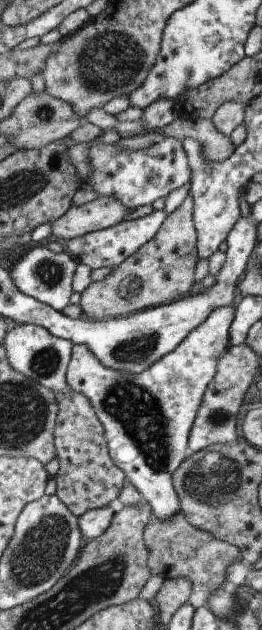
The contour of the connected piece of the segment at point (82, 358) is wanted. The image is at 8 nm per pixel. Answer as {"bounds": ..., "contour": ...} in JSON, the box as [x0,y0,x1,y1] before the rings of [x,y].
{"bounds":[65,305,235,520],"contour":[[[235,305],[214,309],[206,321],[194,329],[181,345],[178,345],[171,353],[160,357],[140,374],[124,374],[102,365],[94,353],[91,353],[84,345],[74,344],[71,347],[71,359],[65,374],[67,388],[87,398],[89,405],[102,423],[112,462],[125,474],[126,481],[138,490],[143,502],[148,502],[152,508],[153,517],[159,520],[168,520],[180,512],[179,498],[173,487],[172,475],[188,457],[189,434],[203,394],[216,376],[220,359],[233,344],[229,329],[235,315]]]}

